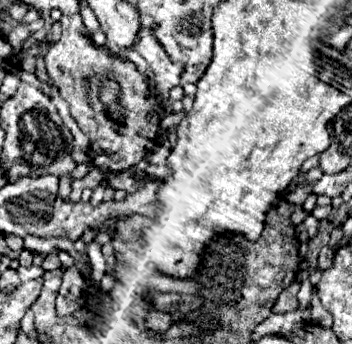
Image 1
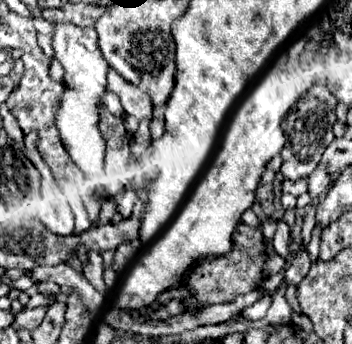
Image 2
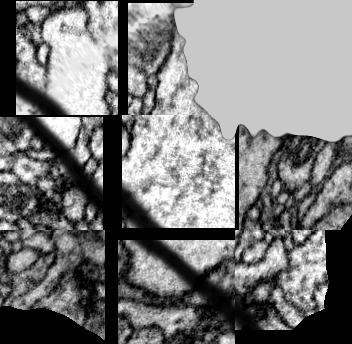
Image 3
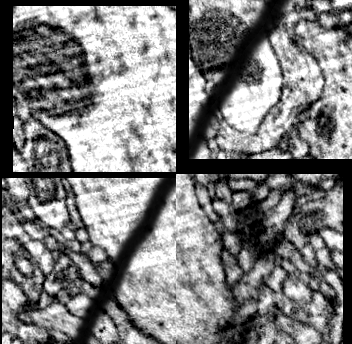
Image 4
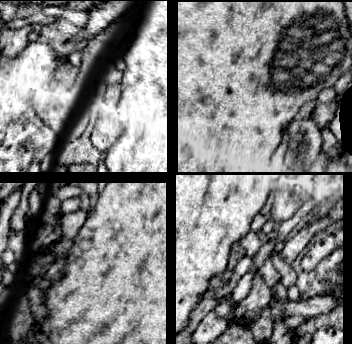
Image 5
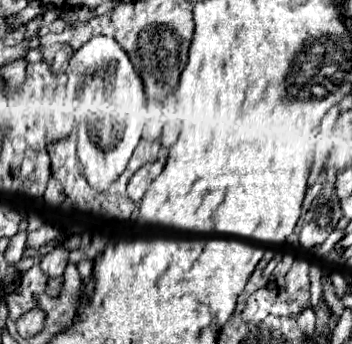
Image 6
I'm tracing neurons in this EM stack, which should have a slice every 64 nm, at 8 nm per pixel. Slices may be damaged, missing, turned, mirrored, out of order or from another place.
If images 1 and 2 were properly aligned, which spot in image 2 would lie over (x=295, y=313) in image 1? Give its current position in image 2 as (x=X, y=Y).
(x=274, y=318)

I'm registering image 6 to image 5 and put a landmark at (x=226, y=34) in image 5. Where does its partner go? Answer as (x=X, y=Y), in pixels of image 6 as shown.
(x=237, y=50)

